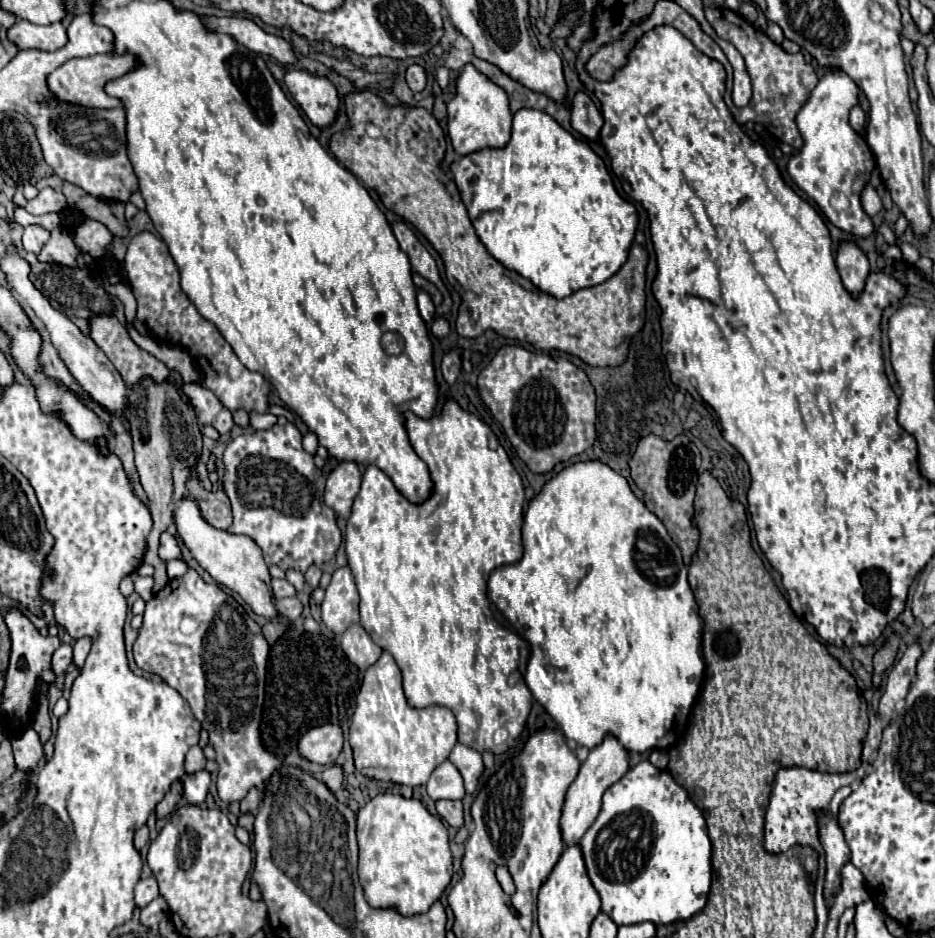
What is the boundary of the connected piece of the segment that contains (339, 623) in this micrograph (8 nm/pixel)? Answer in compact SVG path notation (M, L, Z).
M348 565L332 573L322 603L322 621L336 635L344 633L348 625L358 623L358 591Z

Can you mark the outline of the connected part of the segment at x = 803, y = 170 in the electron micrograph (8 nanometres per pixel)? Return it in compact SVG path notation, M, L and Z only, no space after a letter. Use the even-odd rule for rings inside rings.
M828 69L826 75L818 81L810 99L802 105L796 115L796 125L804 139L804 147L792 155L788 163L788 173L794 183L812 201L818 203L818 207L836 227L858 237L868 237L874 227L872 219L864 213L860 205L860 193L870 181L876 161L866 141L848 123L848 113L854 105L858 105L858 85L844 71ZM834 191L840 191L848 197L848 209L836 211L830 205L830 197L834 195Z

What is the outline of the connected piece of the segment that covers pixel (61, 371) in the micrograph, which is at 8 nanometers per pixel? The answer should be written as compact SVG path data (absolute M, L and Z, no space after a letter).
M42 329L40 331L40 337L42 337L42 347L40 347L40 353L38 353L38 363L42 367L42 371L48 375L48 377L56 377L60 379L64 385L68 385L72 391L76 391L78 395L84 395L84 391L80 389L80 385L74 381L74 377L70 375L70 371L66 369L66 365L60 361L54 345L50 343L50 337L48 333Z

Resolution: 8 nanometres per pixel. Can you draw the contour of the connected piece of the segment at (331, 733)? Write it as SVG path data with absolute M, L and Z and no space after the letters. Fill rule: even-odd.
M331 723L312 727L298 741L298 753L310 763L332 765L342 751L342 729Z

